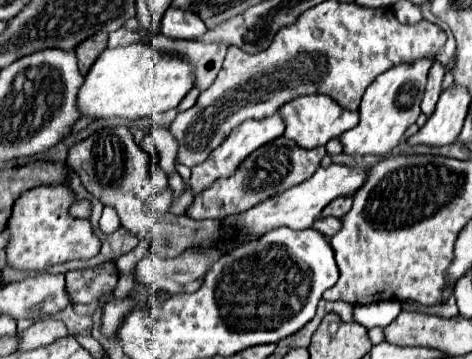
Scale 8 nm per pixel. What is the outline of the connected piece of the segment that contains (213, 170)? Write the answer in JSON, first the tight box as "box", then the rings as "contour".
{"box":[189,114,285,196],"contour":[[[273,114],[273,116],[267,118],[267,120],[247,120],[247,122],[239,124],[239,126],[223,140],[223,144],[217,146],[217,148],[209,154],[209,158],[207,158],[205,162],[197,164],[197,168],[191,168],[191,178],[189,178],[189,188],[191,188],[191,192],[197,196],[197,194],[203,192],[205,188],[209,188],[217,178],[227,178],[227,176],[231,176],[231,174],[239,168],[239,164],[241,164],[251,152],[255,152],[259,146],[263,146],[263,144],[267,144],[267,142],[279,138],[279,136],[283,134],[283,130],[285,130],[285,124],[283,124],[283,120],[281,120],[279,114]]]}

